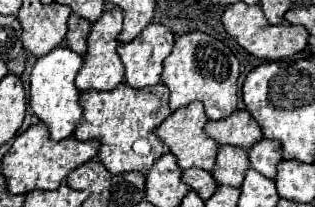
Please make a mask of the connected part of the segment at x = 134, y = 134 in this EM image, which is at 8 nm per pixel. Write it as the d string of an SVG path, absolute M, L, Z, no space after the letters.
M123 82L111 92L87 90L81 94L81 106L83 120L75 128L75 138L101 140L101 150L97 156L111 174L123 174L131 170L147 172L157 158L169 152L169 148L155 136L155 128L171 114L169 88L165 84L145 86L137 90Z

